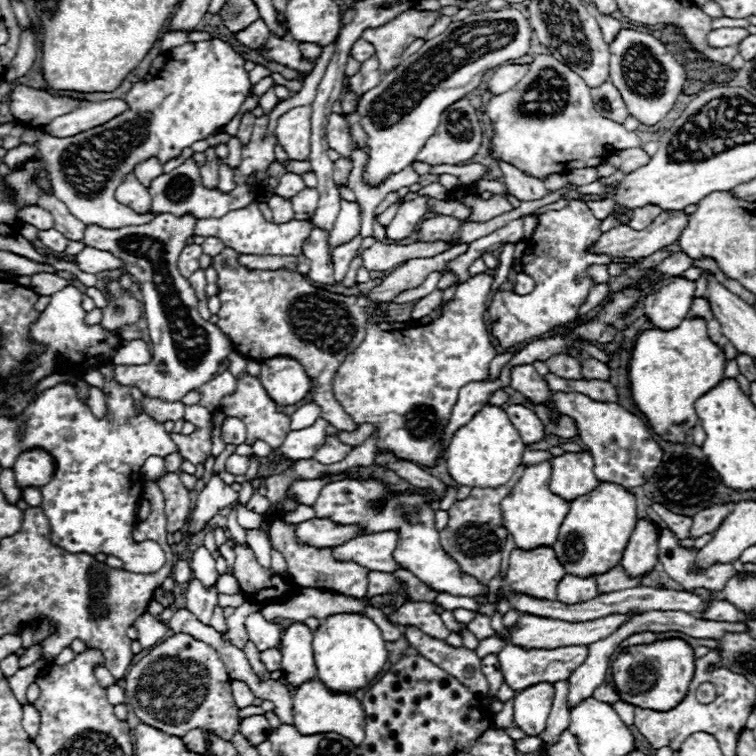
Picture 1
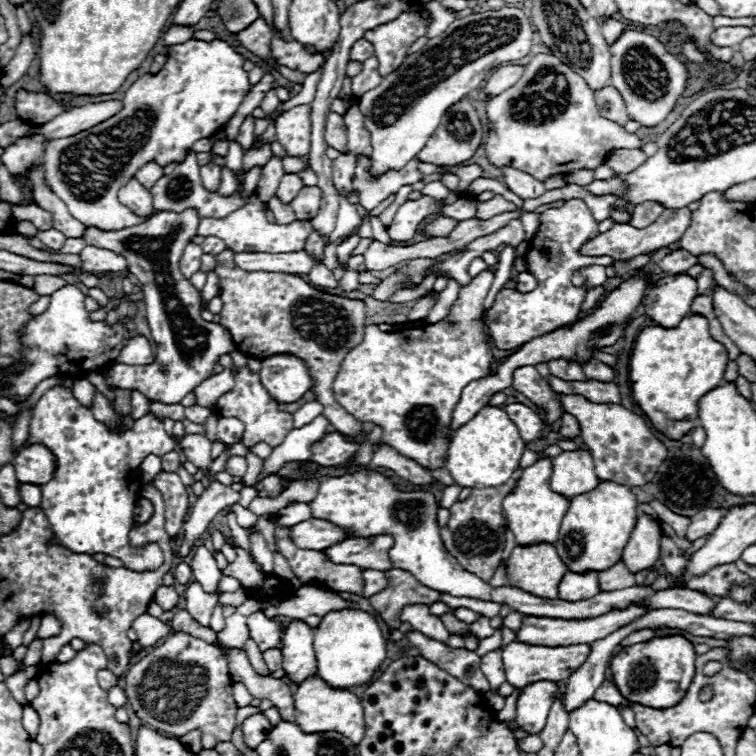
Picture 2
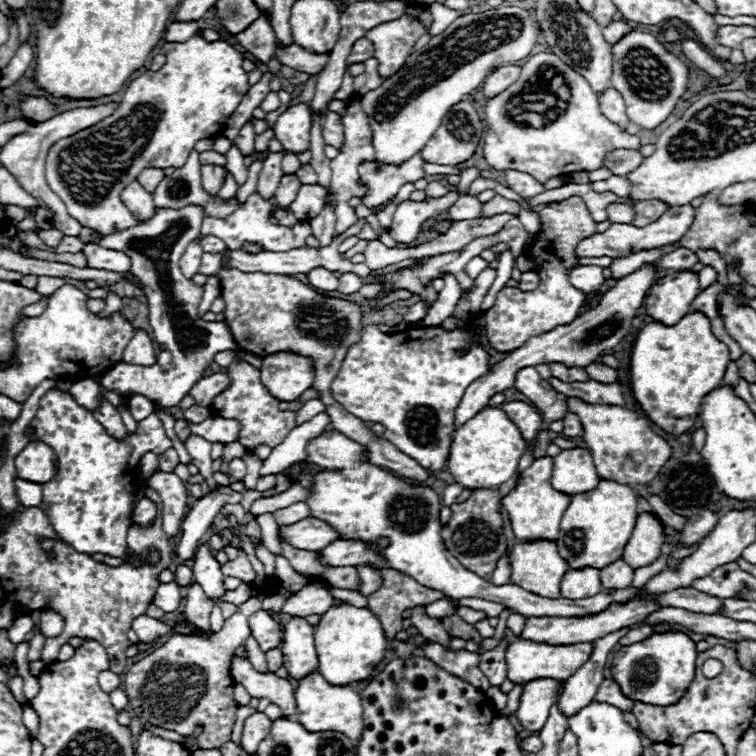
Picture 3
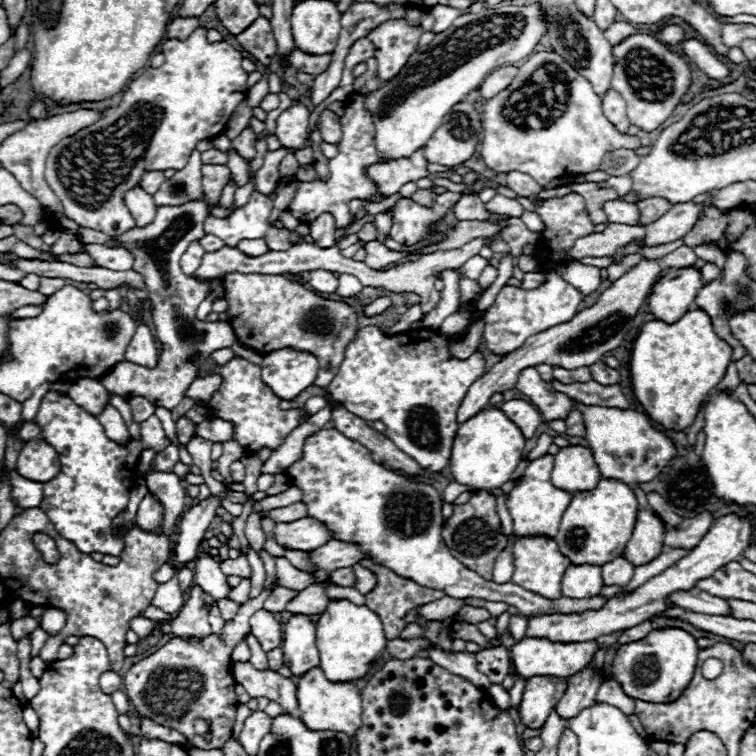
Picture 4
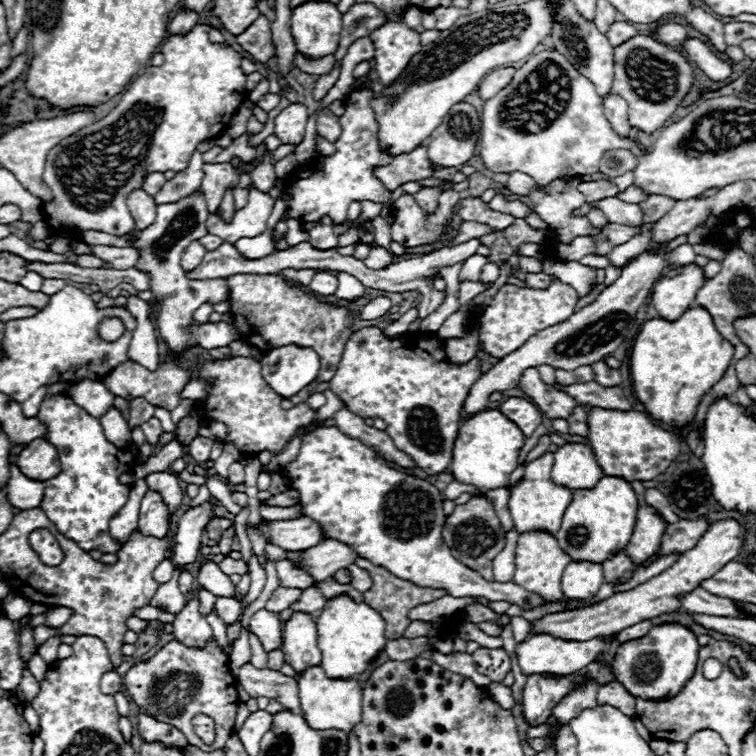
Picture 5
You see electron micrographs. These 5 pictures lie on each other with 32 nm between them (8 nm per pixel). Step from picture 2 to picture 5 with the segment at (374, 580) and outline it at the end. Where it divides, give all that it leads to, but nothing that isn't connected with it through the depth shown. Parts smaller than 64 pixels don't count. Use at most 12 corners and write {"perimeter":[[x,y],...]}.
{"perimeter":[[356,564],[348,566],[350,584],[358,592],[372,586],[372,578]]}

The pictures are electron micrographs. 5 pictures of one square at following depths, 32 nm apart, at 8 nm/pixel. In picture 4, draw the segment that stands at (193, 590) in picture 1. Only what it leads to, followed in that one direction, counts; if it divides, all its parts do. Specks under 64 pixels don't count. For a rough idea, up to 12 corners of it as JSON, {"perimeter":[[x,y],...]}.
{"perimeter":[[190,588],[172,622],[182,640],[208,638],[208,610],[202,588]]}

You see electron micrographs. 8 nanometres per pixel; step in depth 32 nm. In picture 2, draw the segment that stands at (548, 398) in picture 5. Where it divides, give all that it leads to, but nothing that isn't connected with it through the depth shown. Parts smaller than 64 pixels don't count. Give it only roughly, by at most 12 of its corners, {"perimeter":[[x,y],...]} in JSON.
{"perimeter":[[534,366],[514,372],[514,384],[546,412],[546,422],[562,418],[560,394]]}

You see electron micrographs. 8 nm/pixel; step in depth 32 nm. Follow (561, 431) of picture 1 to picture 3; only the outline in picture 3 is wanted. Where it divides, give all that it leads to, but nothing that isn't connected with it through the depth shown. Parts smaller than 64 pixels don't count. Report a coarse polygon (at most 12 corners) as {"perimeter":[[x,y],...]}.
{"perimeter":[[578,414],[564,418],[564,436],[582,436],[584,428]]}

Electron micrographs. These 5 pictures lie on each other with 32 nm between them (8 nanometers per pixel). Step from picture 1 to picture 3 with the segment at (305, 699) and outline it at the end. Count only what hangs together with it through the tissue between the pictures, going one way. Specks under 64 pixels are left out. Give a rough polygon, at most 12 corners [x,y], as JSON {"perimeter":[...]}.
{"perimeter":[[318,670],[298,682],[296,718],[310,732],[362,734],[360,694]]}

